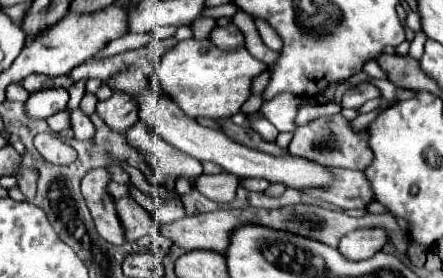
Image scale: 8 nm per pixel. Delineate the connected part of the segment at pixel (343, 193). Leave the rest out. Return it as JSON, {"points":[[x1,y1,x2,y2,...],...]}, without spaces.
{"points":[[327,167,331,173,335,173,335,181,323,191,319,189,303,189,303,193,333,203,343,209,365,209,369,201,373,201,373,193,369,189,369,183,363,177,363,171,351,171,351,169,335,169]]}

